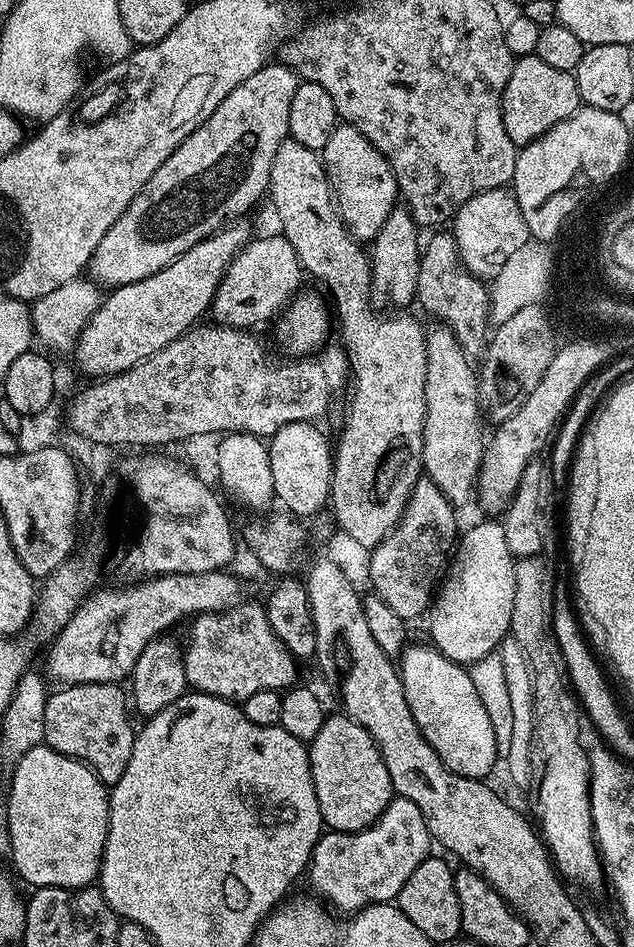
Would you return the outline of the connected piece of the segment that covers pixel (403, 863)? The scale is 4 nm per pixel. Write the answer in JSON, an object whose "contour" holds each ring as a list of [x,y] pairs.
{"contour":[[[393,795],[386,810],[382,810],[382,814],[368,828],[357,832],[325,831],[314,846],[312,859],[308,861],[306,880],[312,883],[311,891],[325,905],[331,906],[337,913],[348,912],[340,914],[355,914],[372,904],[395,901],[402,886],[406,886],[406,878],[410,878],[410,874],[418,870],[420,863],[428,859],[433,848],[434,841],[428,833],[426,818],[422,818],[422,810],[418,810],[418,806],[410,802],[410,798]]]}

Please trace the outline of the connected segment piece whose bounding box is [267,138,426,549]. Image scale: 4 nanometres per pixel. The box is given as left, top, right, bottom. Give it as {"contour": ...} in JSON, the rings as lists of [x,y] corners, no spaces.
{"contour":[[[291,138],[284,140],[282,146],[278,146],[278,154],[274,154],[274,166],[270,166],[270,182],[268,183],[267,195],[270,200],[272,196],[272,208],[276,211],[277,218],[280,219],[279,231],[288,239],[290,246],[294,246],[294,254],[298,254],[301,269],[307,275],[309,272],[318,283],[324,284],[325,290],[323,289],[323,291],[330,297],[330,304],[334,309],[335,323],[336,320],[340,323],[340,340],[344,343],[344,352],[348,355],[349,366],[352,367],[352,401],[349,402],[348,413],[344,416],[344,429],[340,432],[340,441],[335,441],[334,444],[330,509],[332,508],[332,516],[336,519],[335,527],[337,529],[346,531],[351,537],[355,537],[359,544],[366,546],[368,549],[374,549],[395,530],[397,522],[404,517],[410,494],[417,482],[422,479],[422,469],[424,467],[422,462],[422,434],[426,422],[426,342],[424,341],[426,332],[423,327],[420,329],[420,324],[414,317],[407,316],[407,311],[393,311],[393,316],[383,316],[382,313],[375,312],[375,310],[380,310],[374,307],[372,262],[369,253],[366,251],[365,245],[356,237],[350,235],[347,226],[344,225],[344,220],[340,216],[340,209],[334,199],[332,185],[328,182],[328,175],[324,169],[324,161],[320,152],[310,150],[310,146],[302,146],[302,142]]]}

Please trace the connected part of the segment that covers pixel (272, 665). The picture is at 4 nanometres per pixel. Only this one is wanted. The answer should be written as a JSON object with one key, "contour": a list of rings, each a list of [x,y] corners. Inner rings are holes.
{"contour":[[[241,602],[223,612],[205,612],[193,619],[188,645],[183,645],[189,685],[197,692],[242,702],[258,690],[287,690],[297,683],[297,657],[282,646],[268,621],[263,603]]]}

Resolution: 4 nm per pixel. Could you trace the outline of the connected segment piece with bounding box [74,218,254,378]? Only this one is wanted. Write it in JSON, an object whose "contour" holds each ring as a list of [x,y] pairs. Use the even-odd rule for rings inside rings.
{"contour":[[[240,218],[223,225],[212,236],[207,236],[201,244],[195,244],[193,248],[186,250],[186,254],[174,258],[170,266],[158,270],[158,274],[150,274],[150,278],[142,278],[138,282],[122,284],[119,288],[111,289],[76,339],[76,364],[86,375],[92,376],[88,378],[116,376],[120,372],[130,370],[130,366],[138,366],[138,362],[150,358],[150,354],[158,354],[162,346],[170,346],[170,342],[177,340],[183,332],[197,327],[211,309],[212,299],[224,271],[228,269],[228,263],[253,239],[254,232],[248,229],[246,221],[247,219]]]}

